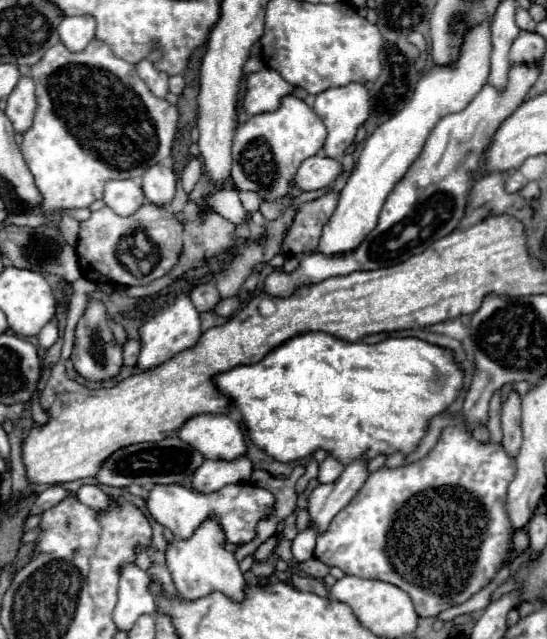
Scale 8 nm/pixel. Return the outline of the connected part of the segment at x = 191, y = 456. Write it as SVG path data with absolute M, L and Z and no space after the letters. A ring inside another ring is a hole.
M176 436L164 438L160 442L144 442L144 444L132 444L126 448L116 450L104 460L104 466L100 468L100 474L96 474L96 480L104 486L116 486L126 488L130 484L140 486L154 486L154 484L182 484L190 486L190 478L196 472L196 468L202 464L202 454L182 442Z

